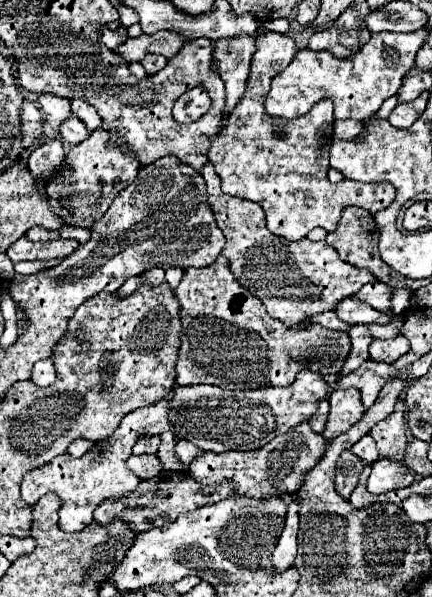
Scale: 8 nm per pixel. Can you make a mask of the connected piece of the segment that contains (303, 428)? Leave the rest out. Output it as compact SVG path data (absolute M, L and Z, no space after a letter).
M301 423L289 429L287 433L277 435L263 449L257 449L257 451L245 451L245 453L227 451L227 453L197 455L195 461L191 461L189 465L189 475L203 485L231 481L235 487L235 495L245 495L253 499L285 497L285 495L297 493L305 473L311 469L313 463L317 463L323 457L325 449L327 449L325 439L319 433L313 433L309 423Z

